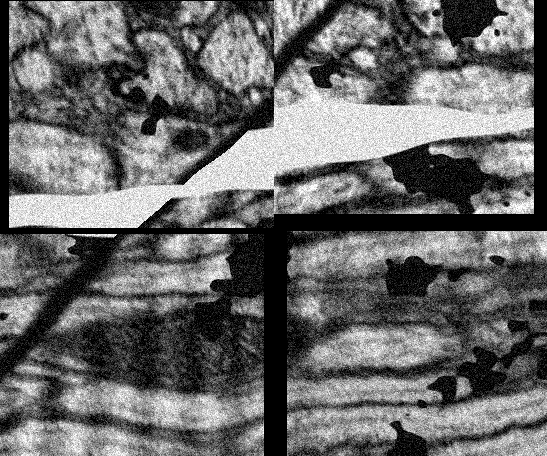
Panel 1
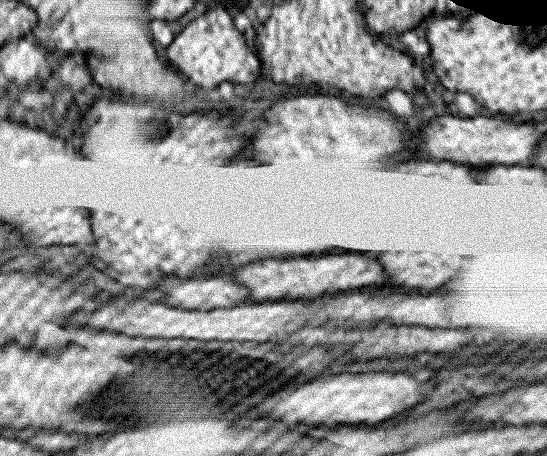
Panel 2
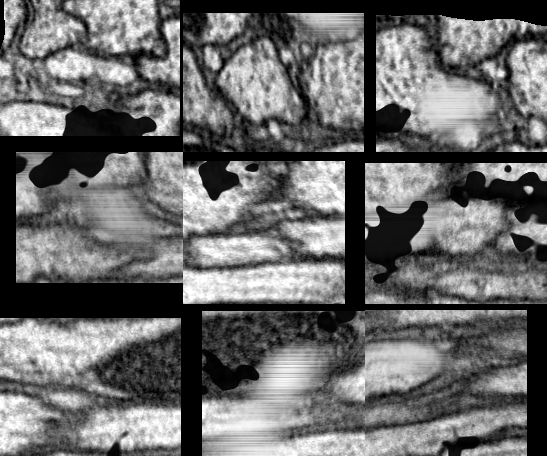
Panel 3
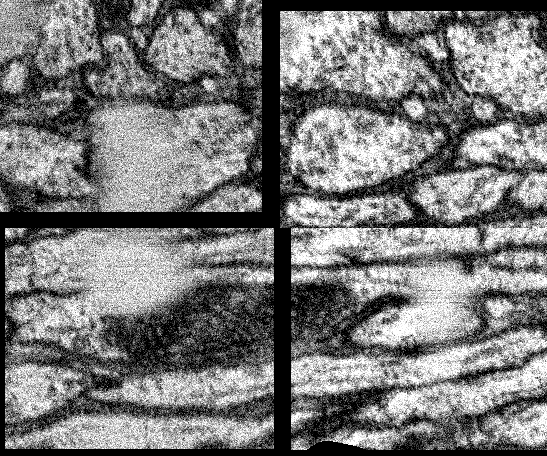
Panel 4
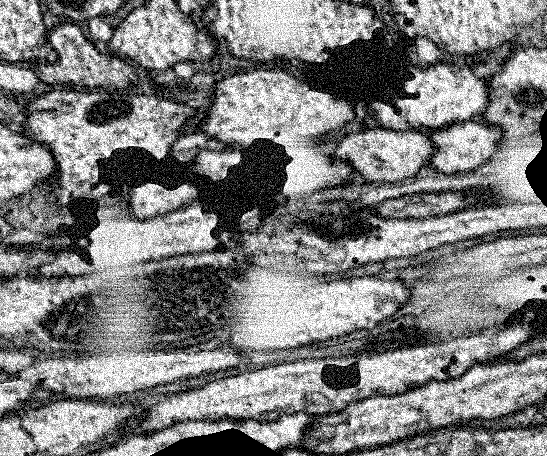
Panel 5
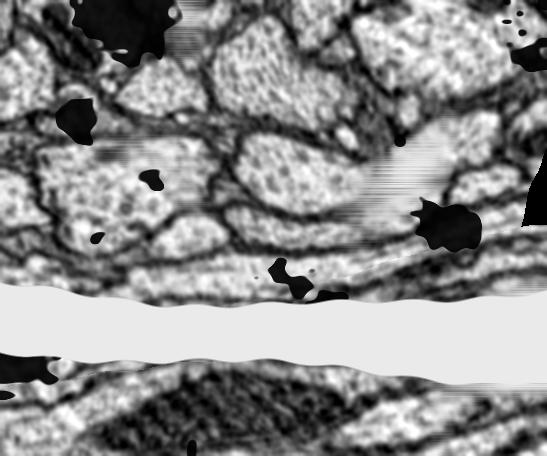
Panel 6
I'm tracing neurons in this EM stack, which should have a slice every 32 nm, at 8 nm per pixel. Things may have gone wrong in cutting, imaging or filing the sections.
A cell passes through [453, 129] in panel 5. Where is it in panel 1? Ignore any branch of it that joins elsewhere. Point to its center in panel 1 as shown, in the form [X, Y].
[501, 160]

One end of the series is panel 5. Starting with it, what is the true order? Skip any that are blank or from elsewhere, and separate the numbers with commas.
5, 3, 2, 1, 6, 4

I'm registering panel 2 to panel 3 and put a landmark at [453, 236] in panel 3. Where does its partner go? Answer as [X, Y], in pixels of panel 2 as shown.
[407, 271]

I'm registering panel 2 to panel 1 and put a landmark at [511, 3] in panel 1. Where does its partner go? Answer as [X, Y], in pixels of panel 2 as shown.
[521, 72]

